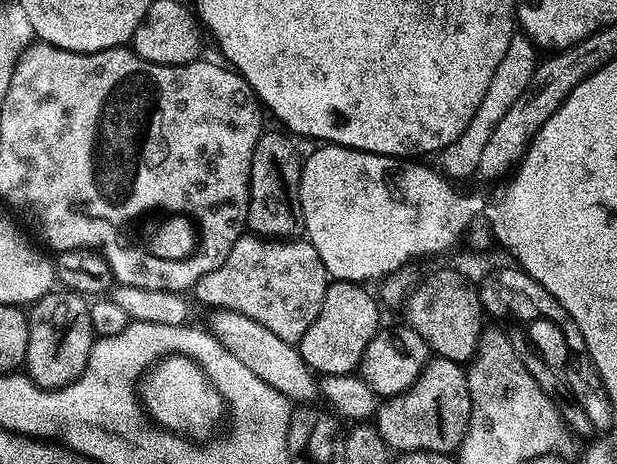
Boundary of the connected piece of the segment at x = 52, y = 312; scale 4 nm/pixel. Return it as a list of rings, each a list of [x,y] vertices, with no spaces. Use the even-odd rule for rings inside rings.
[[[53,291],[27,310],[30,343],[26,373],[41,389],[61,389],[86,371],[94,340],[88,306],[89,302],[81,294]]]

